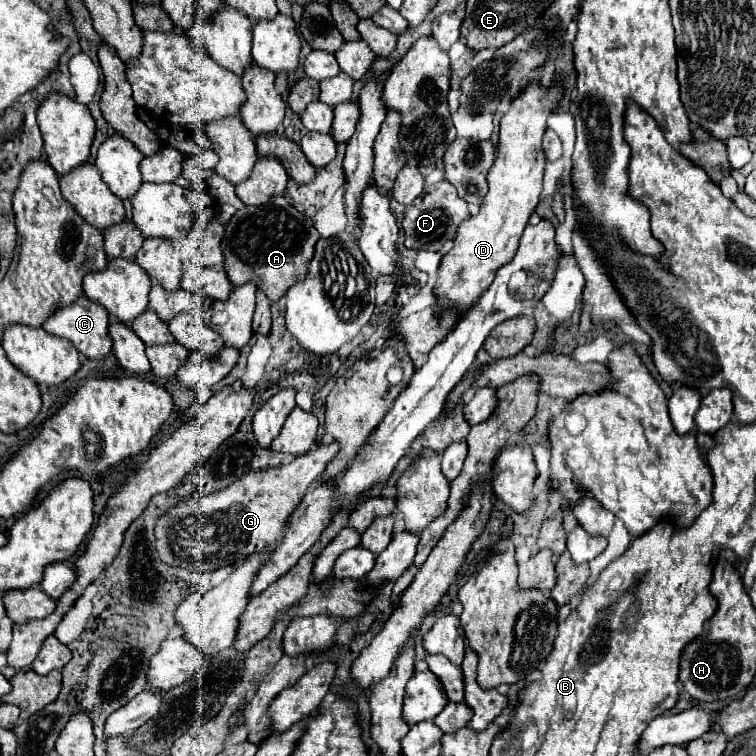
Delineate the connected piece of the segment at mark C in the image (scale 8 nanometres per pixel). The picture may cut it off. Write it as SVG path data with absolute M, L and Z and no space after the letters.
M81 295L71 307L55 311L43 329L51 335L69 339L85 357L105 357L113 341L109 337L109 315L97 303Z

